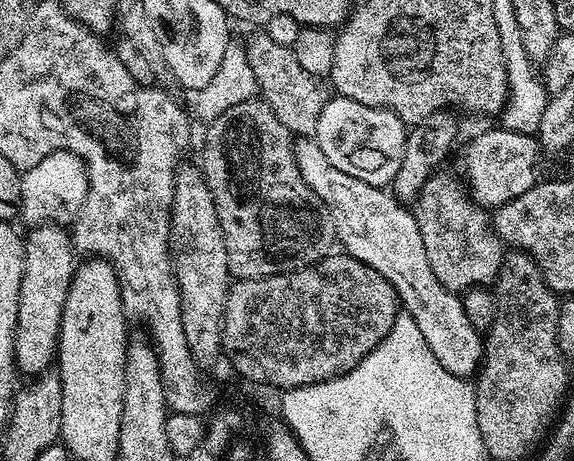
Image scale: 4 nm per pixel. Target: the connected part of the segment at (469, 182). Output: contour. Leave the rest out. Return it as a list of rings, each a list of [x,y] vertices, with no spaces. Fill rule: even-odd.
[[[496,130],[475,136],[461,151],[460,178],[473,202],[482,209],[502,207],[507,201],[527,193],[527,189],[531,189],[539,179],[539,144],[536,138],[524,131]]]

